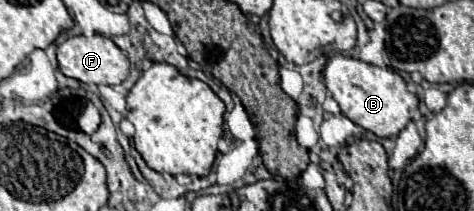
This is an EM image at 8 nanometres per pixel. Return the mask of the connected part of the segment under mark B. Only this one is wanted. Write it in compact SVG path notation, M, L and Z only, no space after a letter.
M343 54L329 58L325 66L325 86L351 122L379 138L395 138L419 108L419 98L407 90L407 82L395 70L379 68Z

